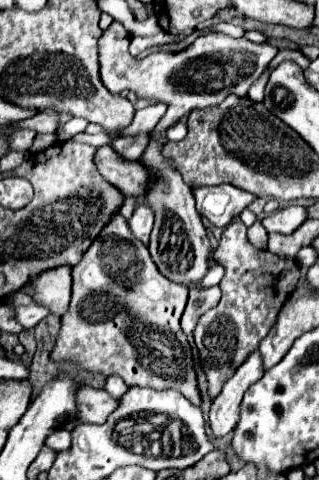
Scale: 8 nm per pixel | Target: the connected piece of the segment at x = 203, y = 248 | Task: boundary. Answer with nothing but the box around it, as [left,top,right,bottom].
[140,138,210,284]

